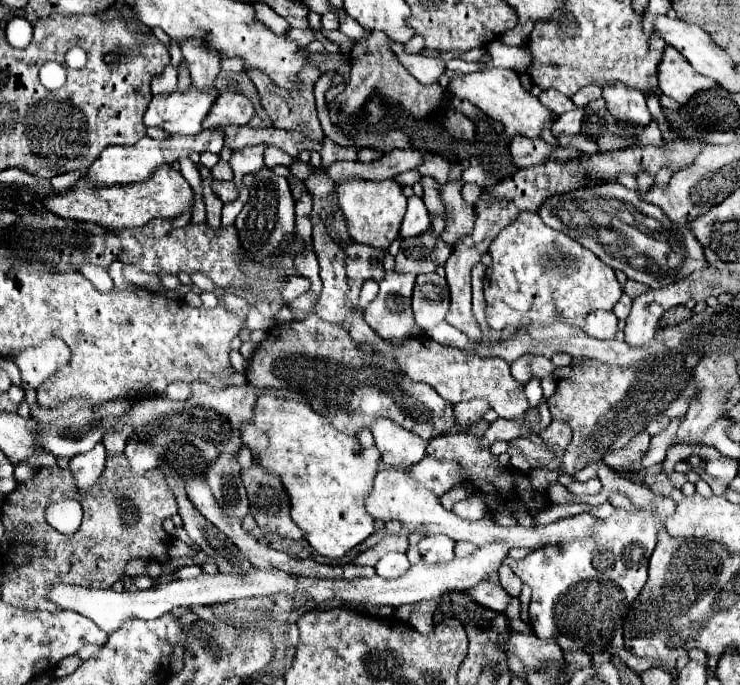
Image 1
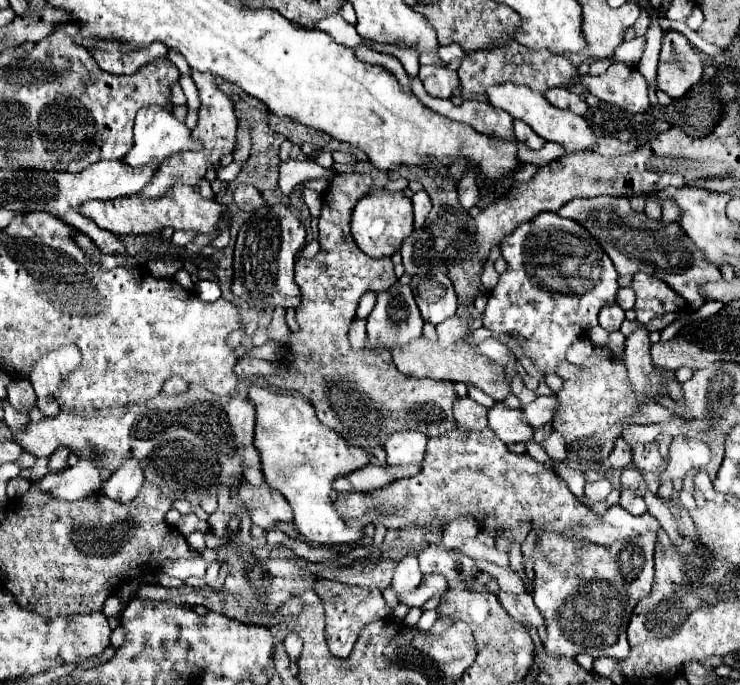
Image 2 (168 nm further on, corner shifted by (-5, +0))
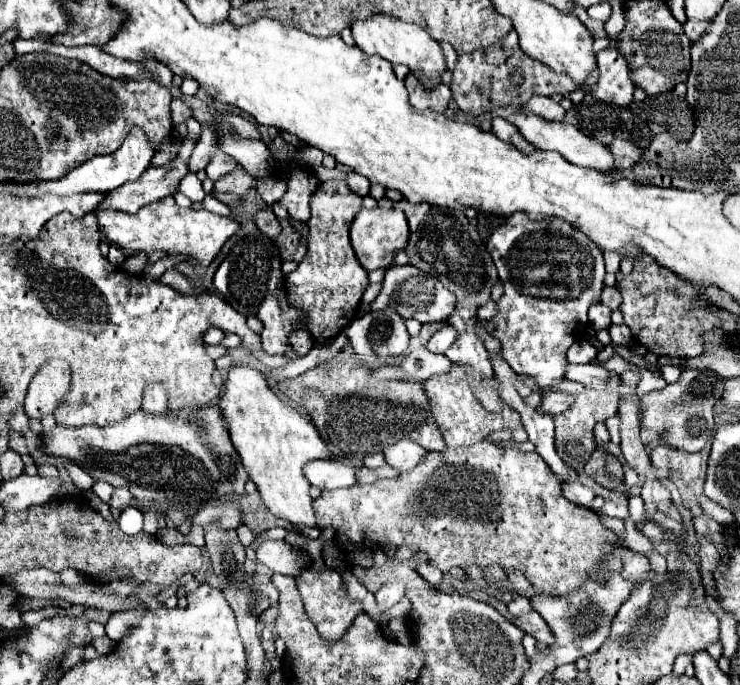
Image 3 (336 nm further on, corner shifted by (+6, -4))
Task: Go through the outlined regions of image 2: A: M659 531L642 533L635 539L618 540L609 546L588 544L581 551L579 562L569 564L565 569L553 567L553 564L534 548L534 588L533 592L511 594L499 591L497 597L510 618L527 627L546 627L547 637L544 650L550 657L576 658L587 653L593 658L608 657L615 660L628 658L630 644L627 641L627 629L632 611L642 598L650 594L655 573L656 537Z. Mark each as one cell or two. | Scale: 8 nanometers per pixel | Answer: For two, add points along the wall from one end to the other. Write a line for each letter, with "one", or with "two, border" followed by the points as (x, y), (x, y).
A: two, border (531, 592), (533, 602), (543, 617), (545, 625)

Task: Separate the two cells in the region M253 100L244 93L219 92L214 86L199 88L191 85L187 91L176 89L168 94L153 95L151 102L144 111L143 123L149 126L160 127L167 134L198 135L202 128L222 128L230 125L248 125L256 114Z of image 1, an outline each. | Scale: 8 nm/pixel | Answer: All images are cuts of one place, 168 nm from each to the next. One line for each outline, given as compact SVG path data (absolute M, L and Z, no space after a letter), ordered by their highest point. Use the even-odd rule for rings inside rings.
M191 85L187 91L176 89L168 94L153 95L146 111L144 111L144 126L146 128L149 126L160 127L167 134L198 135L202 130L202 121L213 108L218 95L220 95L220 92L214 86L199 88L196 85Z
M220 92L213 108L202 121L202 128L248 125L256 110L253 100L244 93Z

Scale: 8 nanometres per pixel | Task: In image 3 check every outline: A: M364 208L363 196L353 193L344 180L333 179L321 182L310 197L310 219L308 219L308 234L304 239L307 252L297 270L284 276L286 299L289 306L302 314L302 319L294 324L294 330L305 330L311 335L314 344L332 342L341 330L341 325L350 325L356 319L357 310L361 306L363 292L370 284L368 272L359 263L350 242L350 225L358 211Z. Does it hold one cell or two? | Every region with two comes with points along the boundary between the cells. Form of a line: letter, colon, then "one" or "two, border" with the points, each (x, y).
A: one

